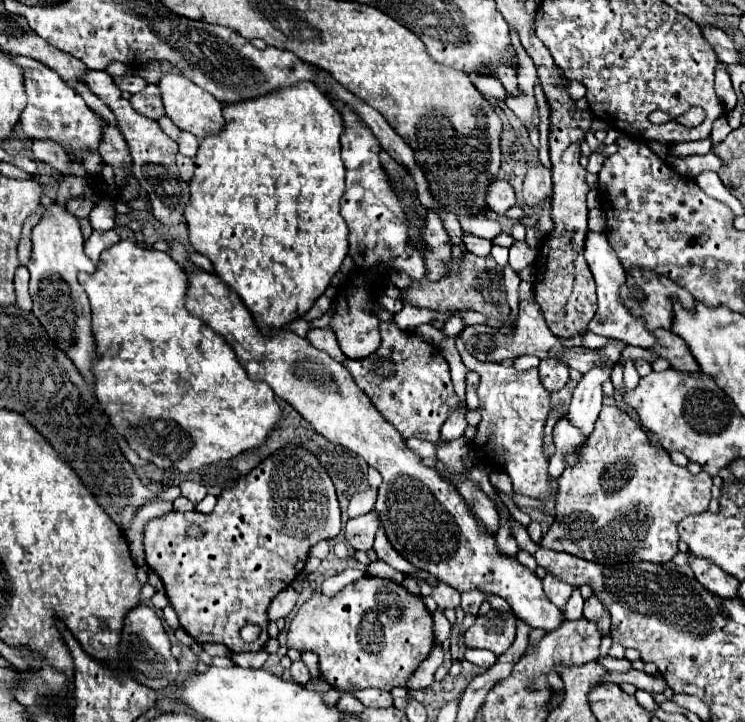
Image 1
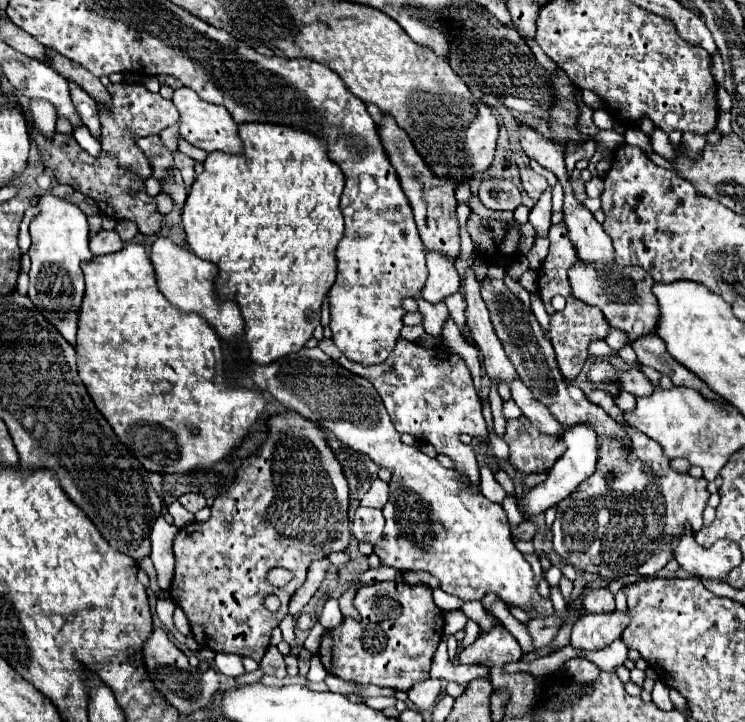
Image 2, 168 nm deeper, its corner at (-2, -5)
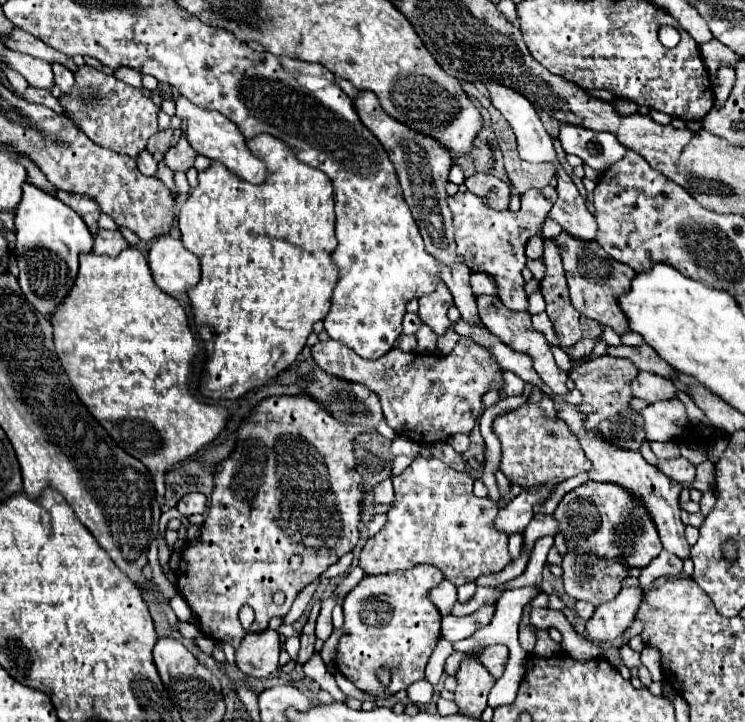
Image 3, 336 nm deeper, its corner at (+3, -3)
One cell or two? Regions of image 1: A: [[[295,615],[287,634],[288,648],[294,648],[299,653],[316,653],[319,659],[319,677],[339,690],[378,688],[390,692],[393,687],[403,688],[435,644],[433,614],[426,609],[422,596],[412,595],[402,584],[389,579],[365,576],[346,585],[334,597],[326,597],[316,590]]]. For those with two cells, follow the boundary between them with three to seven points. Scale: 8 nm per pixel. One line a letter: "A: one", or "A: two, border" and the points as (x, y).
A: one

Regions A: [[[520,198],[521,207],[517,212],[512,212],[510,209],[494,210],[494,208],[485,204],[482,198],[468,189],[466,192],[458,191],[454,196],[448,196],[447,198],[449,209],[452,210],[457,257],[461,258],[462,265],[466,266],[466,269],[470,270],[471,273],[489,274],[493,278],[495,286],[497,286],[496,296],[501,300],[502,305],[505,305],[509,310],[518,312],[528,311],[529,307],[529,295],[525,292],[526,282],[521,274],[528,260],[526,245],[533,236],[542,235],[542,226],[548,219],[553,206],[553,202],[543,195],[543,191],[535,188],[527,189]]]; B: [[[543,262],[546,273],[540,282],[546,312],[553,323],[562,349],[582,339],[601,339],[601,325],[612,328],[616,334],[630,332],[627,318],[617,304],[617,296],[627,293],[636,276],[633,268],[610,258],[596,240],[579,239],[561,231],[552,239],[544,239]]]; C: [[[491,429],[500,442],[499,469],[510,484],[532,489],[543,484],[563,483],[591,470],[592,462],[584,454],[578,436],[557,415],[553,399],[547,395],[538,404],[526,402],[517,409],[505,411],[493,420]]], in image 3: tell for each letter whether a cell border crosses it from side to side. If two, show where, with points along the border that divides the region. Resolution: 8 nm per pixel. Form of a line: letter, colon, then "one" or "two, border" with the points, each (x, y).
A: one
B: two, border (552, 238), (561, 260), (569, 290), (570, 302), (586, 317), (590, 317), (602, 324)
C: one

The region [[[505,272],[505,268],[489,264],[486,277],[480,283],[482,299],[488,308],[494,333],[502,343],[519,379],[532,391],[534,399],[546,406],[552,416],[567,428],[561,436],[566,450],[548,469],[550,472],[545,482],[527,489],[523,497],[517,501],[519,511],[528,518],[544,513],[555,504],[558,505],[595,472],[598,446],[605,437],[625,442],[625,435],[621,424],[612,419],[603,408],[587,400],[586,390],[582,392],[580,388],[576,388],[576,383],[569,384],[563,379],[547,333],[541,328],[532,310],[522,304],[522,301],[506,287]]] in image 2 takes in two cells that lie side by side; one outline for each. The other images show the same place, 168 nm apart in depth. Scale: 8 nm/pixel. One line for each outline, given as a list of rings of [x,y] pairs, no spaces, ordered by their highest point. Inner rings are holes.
[[[487,265],[486,277],[480,283],[481,295],[488,308],[494,333],[502,343],[519,379],[532,391],[534,399],[546,406],[552,416],[565,427],[579,422],[590,424],[597,434],[598,446],[605,437],[613,437],[625,442],[622,425],[612,419],[603,408],[589,402],[586,398],[586,390],[582,392],[580,388],[576,388],[576,383],[569,384],[563,379],[547,333],[541,328],[532,310],[522,304],[522,301],[506,287],[505,272],[505,268],[498,265]]]
[[[579,422],[566,428],[567,430],[561,436],[566,450],[562,456],[559,456],[556,463],[548,469],[550,472],[545,482],[543,481],[542,484],[540,483],[533,488],[527,489],[523,497],[517,501],[519,511],[527,518],[544,513],[545,510],[555,504],[558,505],[561,500],[564,500],[566,496],[574,492],[583,480],[586,480],[595,472],[599,447],[597,445],[597,434],[595,434],[594,429],[585,422]]]

